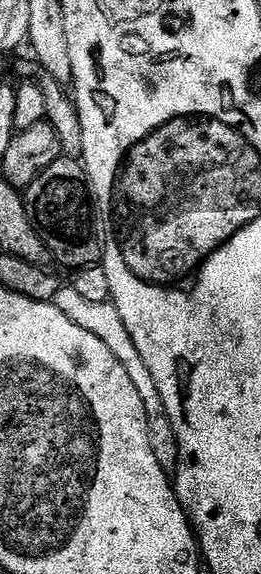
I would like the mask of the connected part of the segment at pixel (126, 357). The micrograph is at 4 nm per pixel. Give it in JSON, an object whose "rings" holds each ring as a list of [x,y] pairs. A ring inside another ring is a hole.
{"rings":[[[62,285],[58,289],[54,302],[59,311],[66,313],[66,317],[70,317],[70,321],[74,321],[74,325],[82,325],[82,329],[94,333],[94,337],[98,337],[98,341],[102,341],[102,345],[106,345],[106,349],[110,349],[110,353],[114,353],[114,357],[118,357],[118,361],[122,361],[122,369],[126,369],[126,373],[130,373],[130,381],[134,381],[134,389],[138,389],[138,397],[142,397],[142,405],[146,409],[146,417],[148,418],[150,445],[158,457],[158,465],[162,465],[164,471],[175,472],[180,454],[178,453],[174,425],[170,425],[166,405],[162,405],[158,385],[154,381],[154,377],[150,377],[150,369],[146,369],[146,361],[142,361],[142,353],[138,353],[130,333],[126,333],[122,313],[118,313],[118,309],[110,301],[107,303],[85,301],[71,285]]]}

